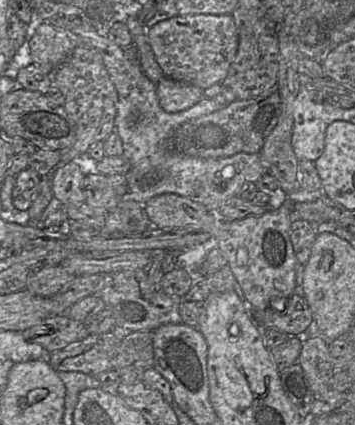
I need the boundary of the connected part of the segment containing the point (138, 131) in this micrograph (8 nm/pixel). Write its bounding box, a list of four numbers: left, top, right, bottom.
[114,76,227,206]

